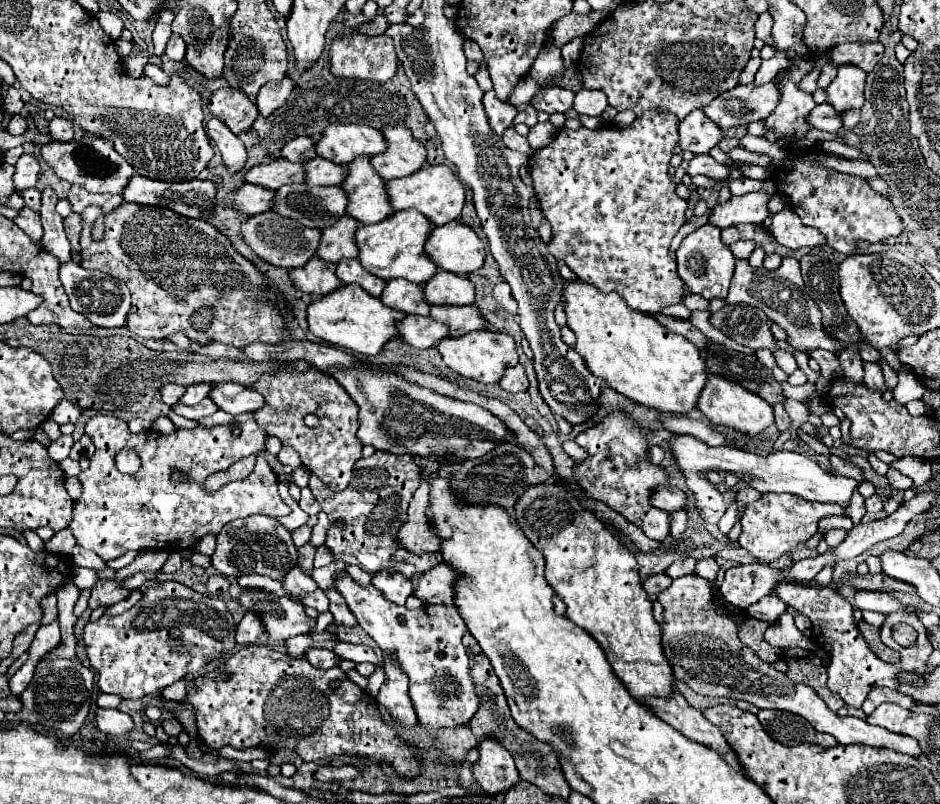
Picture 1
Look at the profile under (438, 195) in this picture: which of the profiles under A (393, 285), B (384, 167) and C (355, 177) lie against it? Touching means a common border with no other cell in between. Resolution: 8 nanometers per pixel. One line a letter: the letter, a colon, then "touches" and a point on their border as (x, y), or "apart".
A: apart
B: touches (406, 176)
C: touches (388, 196)

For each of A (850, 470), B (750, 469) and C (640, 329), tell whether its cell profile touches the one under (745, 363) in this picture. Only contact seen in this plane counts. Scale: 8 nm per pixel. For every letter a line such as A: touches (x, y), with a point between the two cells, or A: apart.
A: apart
B: apart
C: touches (705, 361)

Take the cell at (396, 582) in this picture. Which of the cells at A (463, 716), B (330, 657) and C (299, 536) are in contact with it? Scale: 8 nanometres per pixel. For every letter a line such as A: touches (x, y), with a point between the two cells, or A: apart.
A: touches (385, 597)
B: apart
C: apart

